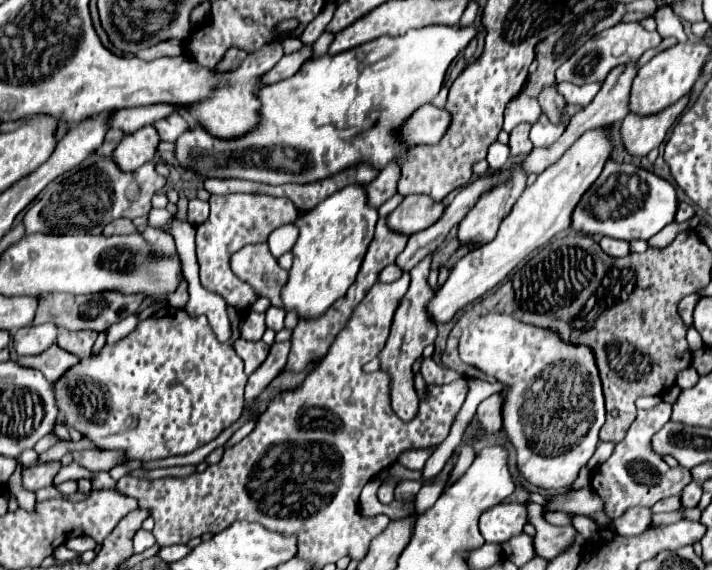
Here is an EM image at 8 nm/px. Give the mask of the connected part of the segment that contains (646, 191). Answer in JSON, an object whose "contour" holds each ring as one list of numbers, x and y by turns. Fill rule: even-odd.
{"contour":[[610,159,604,167,604,173,596,179,588,193,584,193,580,205,574,209,572,227,582,233,600,233,622,241,648,241,662,227,674,221,676,209,676,189,668,181,646,169,634,165,618,165]]}

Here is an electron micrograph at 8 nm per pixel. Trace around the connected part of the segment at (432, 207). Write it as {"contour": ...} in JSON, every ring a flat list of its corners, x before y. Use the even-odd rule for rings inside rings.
{"contour":[[408,195,388,215,388,227,398,229,404,235,418,233,436,223,444,213,444,203,436,203,426,195]]}

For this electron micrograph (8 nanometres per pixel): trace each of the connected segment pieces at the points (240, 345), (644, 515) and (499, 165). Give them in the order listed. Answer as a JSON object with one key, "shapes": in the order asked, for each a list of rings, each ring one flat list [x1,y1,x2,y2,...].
{"shapes":[[[238,339,238,341,234,343,234,349,236,349,236,353,242,357,242,361,244,361,244,365,246,365,246,375,250,375,252,371,256,371,256,369,264,363,270,347,268,347,264,341,252,343,252,341]],[[630,507,624,515,620,515,618,519,614,519,610,523,610,529,630,537,630,535,642,533,644,529,648,529,648,525,650,525,650,509,646,509,646,507]],[[498,141,492,143,486,155,486,161,490,165,490,171,502,171,508,161,508,145,502,145]]]}

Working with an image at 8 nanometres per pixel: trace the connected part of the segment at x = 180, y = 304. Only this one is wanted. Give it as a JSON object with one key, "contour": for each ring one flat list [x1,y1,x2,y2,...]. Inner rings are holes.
{"contour":[[182,277,182,281,178,289,174,293,168,294,169,306,174,308,183,308,188,301,187,281]]}

